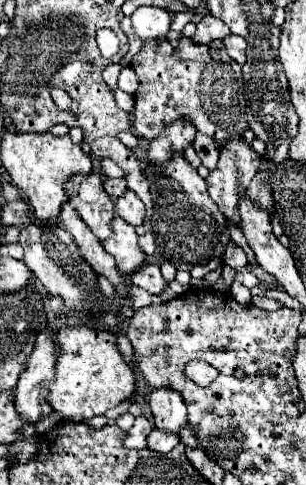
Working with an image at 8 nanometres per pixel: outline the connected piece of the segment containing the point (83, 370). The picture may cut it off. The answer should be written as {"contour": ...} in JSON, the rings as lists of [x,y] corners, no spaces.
{"contour":[[[76,325],[62,327],[56,339],[60,347],[56,379],[48,385],[46,401],[66,421],[86,421],[96,415],[104,415],[108,409],[114,409],[120,403],[132,399],[138,387],[138,373],[130,363],[126,363],[116,345],[114,333]]]}

